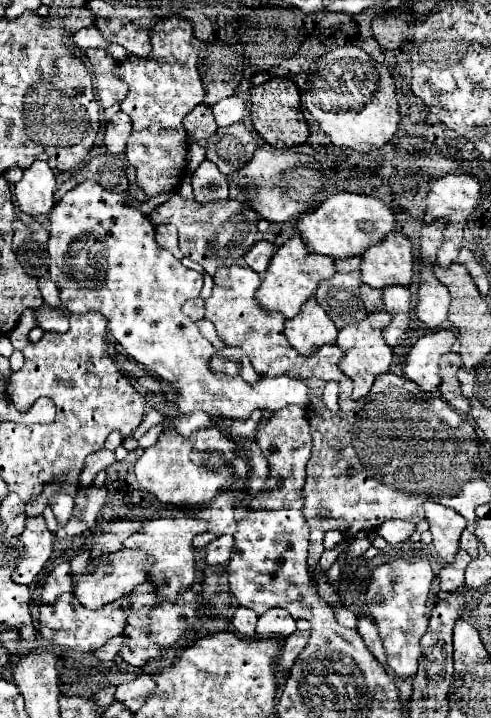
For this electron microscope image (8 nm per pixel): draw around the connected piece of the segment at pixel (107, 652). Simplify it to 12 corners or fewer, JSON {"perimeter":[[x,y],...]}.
{"perimeter":[[114,637],[94,655],[104,661],[114,661],[120,655],[122,639]]}

